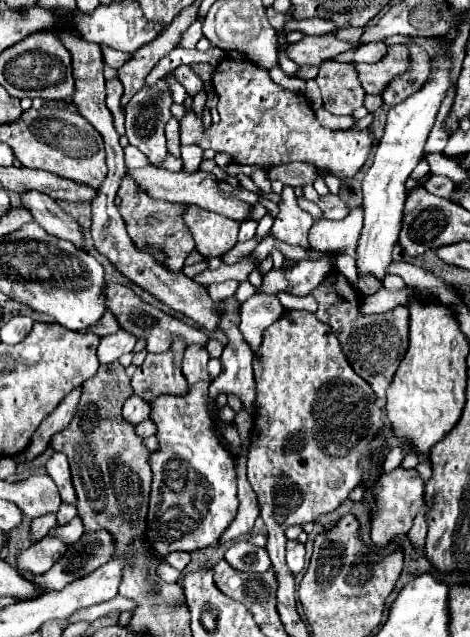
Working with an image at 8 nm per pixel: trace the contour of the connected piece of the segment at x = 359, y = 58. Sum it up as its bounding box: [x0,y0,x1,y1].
[335,41,388,63]

